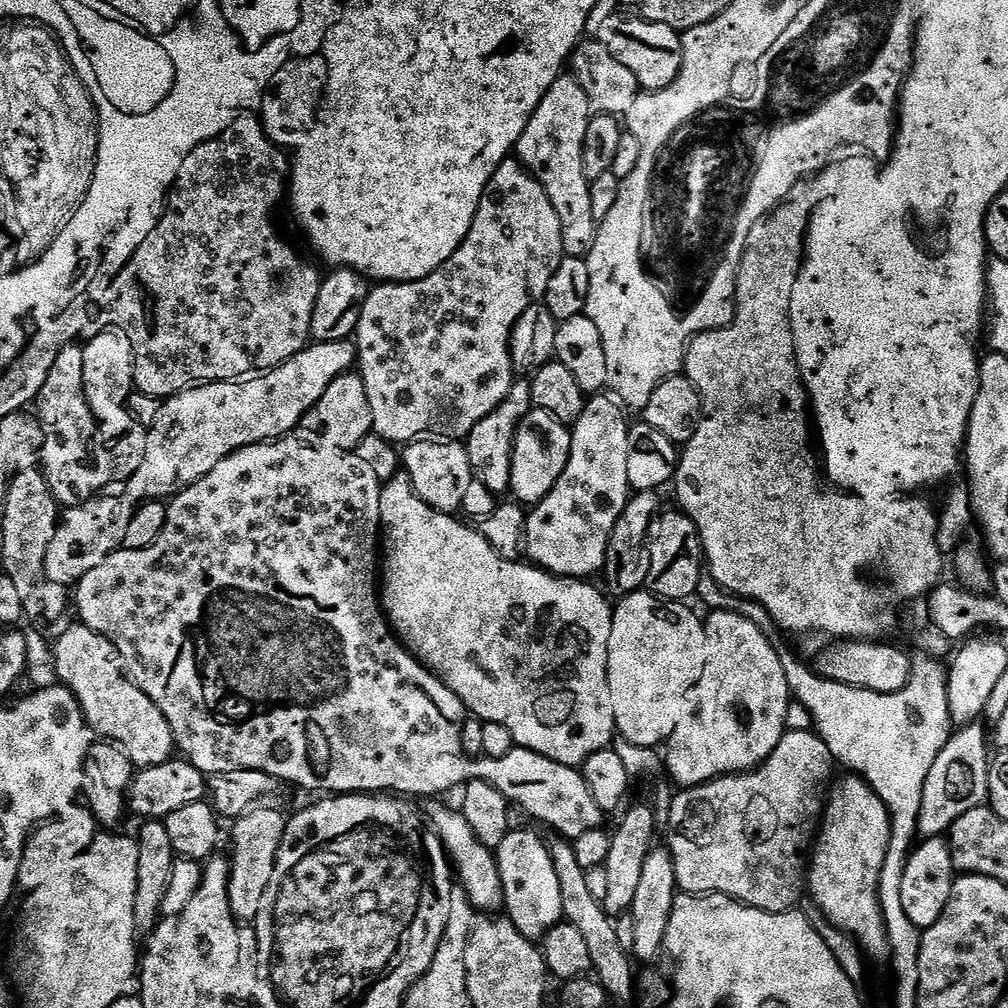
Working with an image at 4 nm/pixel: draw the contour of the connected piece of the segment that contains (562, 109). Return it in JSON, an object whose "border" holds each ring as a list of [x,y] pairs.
{"border":[[[561,74],[546,90],[538,110],[530,118],[522,138],[514,152],[521,164],[543,186],[554,210],[558,210],[558,222],[562,222],[564,255],[587,257],[594,246],[598,222],[590,206],[590,182],[586,170],[582,170],[582,142],[586,142],[586,126],[594,115],[594,109],[586,90],[571,74]]]}

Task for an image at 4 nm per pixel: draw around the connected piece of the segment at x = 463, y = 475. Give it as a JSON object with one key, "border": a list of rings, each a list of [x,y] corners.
{"border":[[[421,438],[403,449],[402,468],[412,488],[431,508],[449,514],[461,511],[462,498],[466,498],[466,490],[474,479],[470,454],[463,443],[445,442],[440,438]]]}

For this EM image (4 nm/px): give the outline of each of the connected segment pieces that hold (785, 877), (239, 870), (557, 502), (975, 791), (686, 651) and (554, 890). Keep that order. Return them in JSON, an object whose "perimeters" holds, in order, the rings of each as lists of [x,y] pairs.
{"perimeters":[[[[788,730],[763,764],[739,774],[720,774],[705,784],[677,791],[666,827],[672,831],[666,844],[672,851],[677,889],[684,894],[720,892],[767,912],[795,909],[800,895],[806,892],[810,853],[830,792],[832,767],[832,755],[821,736],[812,730]]],[[[252,806],[245,811],[243,816],[235,817],[232,828],[232,852],[230,851],[230,882],[228,894],[230,896],[230,910],[232,915],[240,922],[255,921],[258,909],[262,906],[262,894],[266,886],[270,886],[270,878],[274,875],[274,866],[278,858],[278,850],[282,842],[282,834],[286,830],[288,820],[276,808],[260,808],[264,806]]],[[[608,394],[593,395],[585,403],[582,414],[571,429],[572,445],[566,470],[562,470],[554,490],[550,490],[550,494],[546,494],[546,498],[542,498],[527,513],[524,521],[523,551],[526,556],[528,552],[527,559],[531,563],[543,568],[545,572],[552,572],[555,576],[592,578],[595,572],[597,575],[603,569],[610,534],[618,518],[622,518],[622,510],[626,510],[634,492],[630,486],[630,474],[626,470],[630,455],[630,420],[624,415],[626,412],[619,399]]],[[[977,722],[957,727],[948,737],[946,746],[934,758],[930,774],[922,790],[920,817],[916,823],[919,835],[924,838],[940,838],[952,824],[966,814],[966,810],[981,807],[988,798],[988,766],[990,763],[990,736],[985,725]]],[[[647,590],[629,592],[623,597],[619,605],[615,605],[612,613],[612,629],[610,630],[610,642],[608,643],[608,685],[610,686],[610,702],[614,702],[614,718],[616,719],[616,731],[624,736],[630,743],[642,747],[656,748],[667,742],[674,734],[674,726],[684,717],[686,705],[684,699],[689,699],[690,693],[699,685],[700,675],[704,673],[704,661],[708,659],[708,639],[704,629],[704,620],[696,617],[687,607],[687,603],[678,600],[662,600],[659,596],[653,596]]],[[[509,830],[495,849],[498,870],[502,878],[504,903],[507,919],[533,942],[543,941],[544,936],[555,924],[564,920],[562,890],[558,886],[558,873],[554,871],[552,849],[536,832],[515,832]]]]}

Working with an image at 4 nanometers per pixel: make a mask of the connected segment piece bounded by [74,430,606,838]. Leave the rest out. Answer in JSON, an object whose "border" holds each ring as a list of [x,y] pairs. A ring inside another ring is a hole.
{"border":[[[297,430],[288,433],[286,436],[279,436],[276,440],[246,446],[242,450],[230,454],[222,462],[218,462],[218,466],[214,466],[214,470],[210,470],[210,474],[206,474],[198,482],[191,484],[189,488],[183,488],[180,492],[175,493],[167,505],[166,526],[162,526],[162,534],[158,534],[158,538],[149,548],[122,547],[119,551],[110,554],[100,566],[95,566],[94,570],[82,577],[79,583],[75,585],[74,608],[80,611],[80,616],[78,616],[79,623],[85,624],[87,628],[94,630],[98,634],[102,634],[114,645],[116,651],[120,654],[120,659],[123,667],[126,669],[127,675],[140,687],[142,694],[146,694],[146,698],[150,698],[150,702],[154,702],[154,706],[158,706],[158,710],[162,710],[166,722],[170,722],[170,730],[174,734],[177,749],[182,753],[183,759],[192,763],[194,767],[197,767],[198,770],[205,774],[219,774],[236,769],[244,769],[246,771],[265,772],[285,785],[297,784],[298,787],[309,788],[312,792],[324,791],[320,792],[324,794],[380,794],[385,790],[391,790],[393,793],[403,794],[405,797],[420,796],[419,798],[436,798],[441,795],[439,792],[448,792],[451,788],[456,787],[459,789],[461,786],[466,785],[469,780],[485,780],[505,796],[509,805],[516,807],[517,804],[522,811],[529,812],[534,819],[541,820],[542,823],[549,824],[550,827],[560,832],[558,834],[561,837],[575,838],[586,830],[601,827],[605,823],[603,820],[606,812],[596,800],[590,790],[590,786],[584,781],[583,771],[571,768],[565,764],[559,764],[542,754],[532,752],[529,748],[521,748],[519,746],[513,747],[512,752],[502,758],[473,758],[465,752],[462,746],[463,723],[466,719],[464,703],[458,698],[458,694],[454,694],[454,690],[450,690],[445,686],[439,676],[435,676],[429,668],[424,667],[400,643],[382,611],[382,605],[378,595],[378,549],[382,544],[382,529],[380,527],[380,490],[382,482],[378,478],[378,474],[374,474],[374,469],[370,466],[370,462],[363,460],[355,451],[339,448],[338,446],[330,446],[330,442],[326,442],[326,438],[319,431],[304,431]]]}

